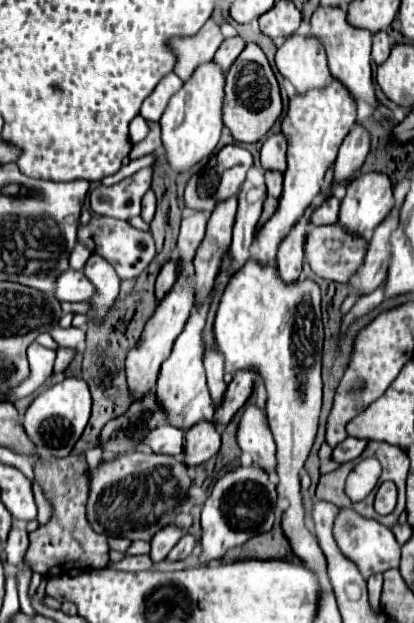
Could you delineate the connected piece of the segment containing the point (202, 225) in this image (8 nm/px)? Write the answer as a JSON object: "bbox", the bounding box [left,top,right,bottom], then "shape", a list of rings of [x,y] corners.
{"bbox":[178,212,208,274],"shape":[[[192,212],[190,216],[186,216],[182,220],[182,228],[180,228],[180,238],[178,238],[178,262],[180,262],[180,272],[182,274],[194,274],[194,266],[192,266],[192,258],[194,252],[198,248],[198,244],[204,238],[206,232],[206,222],[208,222],[208,214],[206,212]]]}

